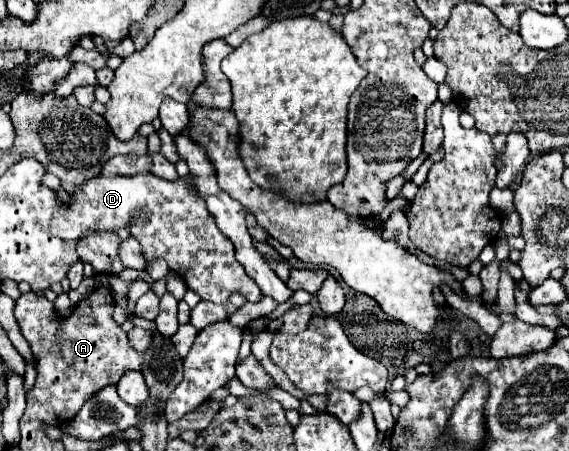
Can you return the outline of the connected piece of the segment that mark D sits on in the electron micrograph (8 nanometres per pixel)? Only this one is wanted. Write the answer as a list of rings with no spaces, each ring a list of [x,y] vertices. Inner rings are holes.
[[[153,173],[129,177],[97,175],[77,187],[65,209],[51,221],[51,233],[63,241],[79,241],[89,233],[117,231],[121,227],[129,229],[141,243],[147,263],[165,259],[169,269],[183,277],[187,287],[199,293],[201,299],[225,303],[233,293],[239,293],[251,303],[261,301],[261,289],[257,289],[257,283],[235,259],[233,243],[219,231],[205,201],[201,201],[195,187],[189,187],[185,179],[165,181]]]

